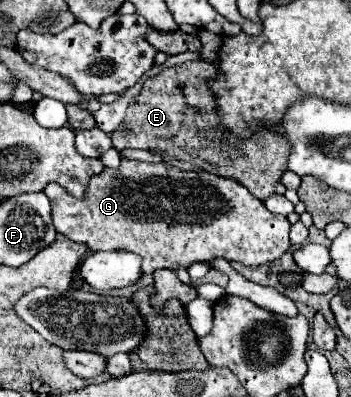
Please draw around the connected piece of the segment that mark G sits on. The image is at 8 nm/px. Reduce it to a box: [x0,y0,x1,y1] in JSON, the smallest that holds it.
[43,158,291,274]

